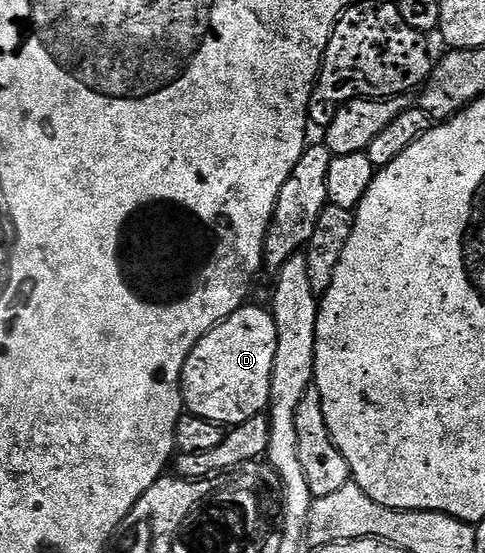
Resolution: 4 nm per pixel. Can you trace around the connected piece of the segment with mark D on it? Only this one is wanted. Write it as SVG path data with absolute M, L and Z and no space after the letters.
M245 306L238 309L234 314L230 314L222 323L213 326L213 328L211 328L190 350L190 354L186 358L184 369L180 375L180 394L183 407L187 409L191 415L197 416L198 418L206 418L210 422L214 422L221 426L235 426L242 422L246 422L250 418L261 415L268 407L270 374L274 370L274 350L278 350L278 330L274 330L274 318L267 307L251 308L251 306Z

